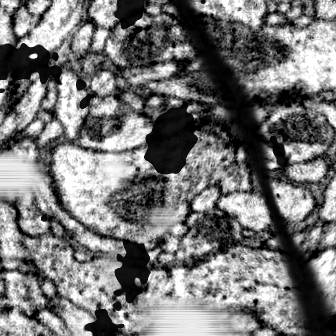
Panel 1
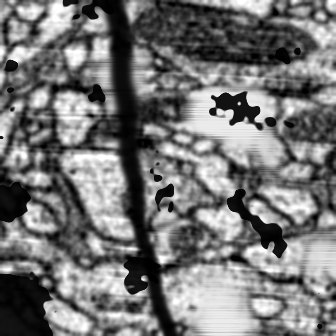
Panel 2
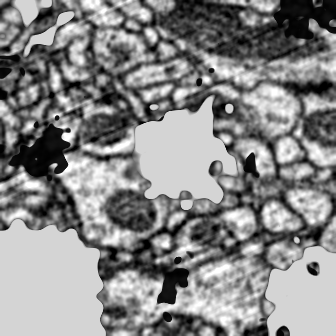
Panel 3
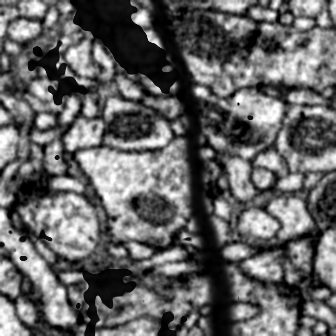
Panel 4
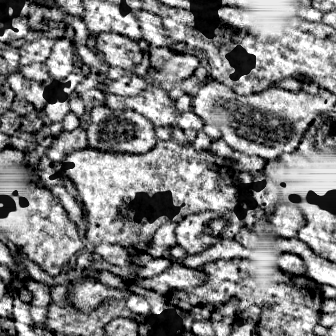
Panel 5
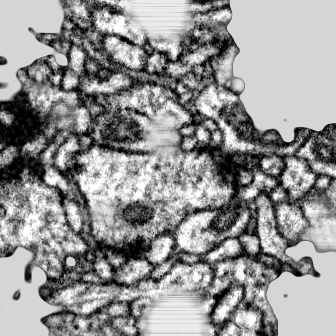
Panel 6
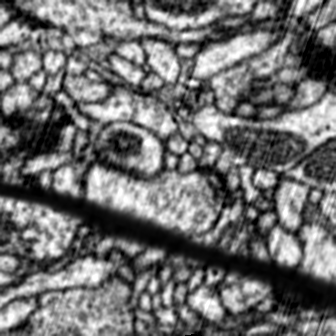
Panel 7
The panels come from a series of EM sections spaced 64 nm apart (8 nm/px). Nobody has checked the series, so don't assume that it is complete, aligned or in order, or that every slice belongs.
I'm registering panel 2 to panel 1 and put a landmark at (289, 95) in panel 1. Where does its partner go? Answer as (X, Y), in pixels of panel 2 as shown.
(302, 88)

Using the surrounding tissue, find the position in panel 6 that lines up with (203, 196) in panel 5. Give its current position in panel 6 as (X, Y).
(203, 196)

